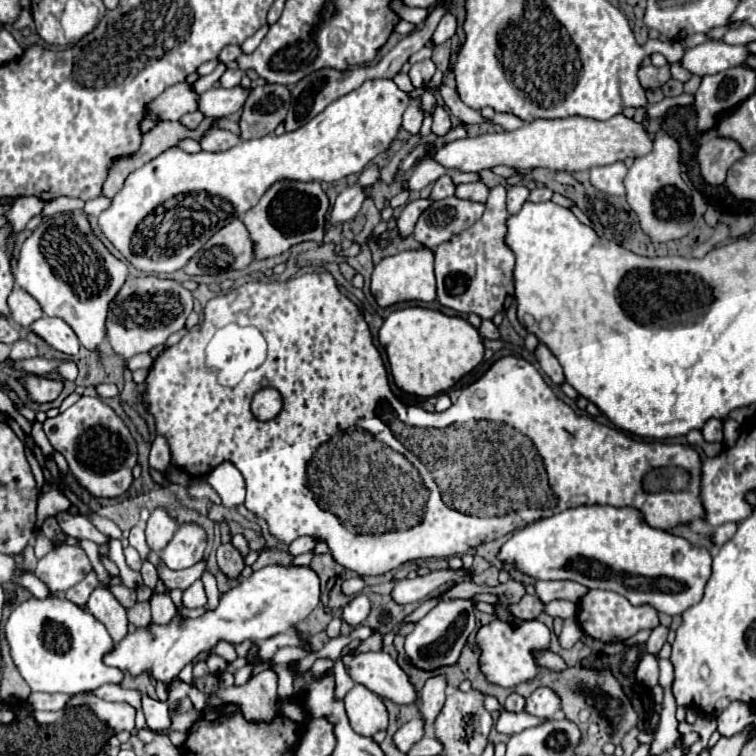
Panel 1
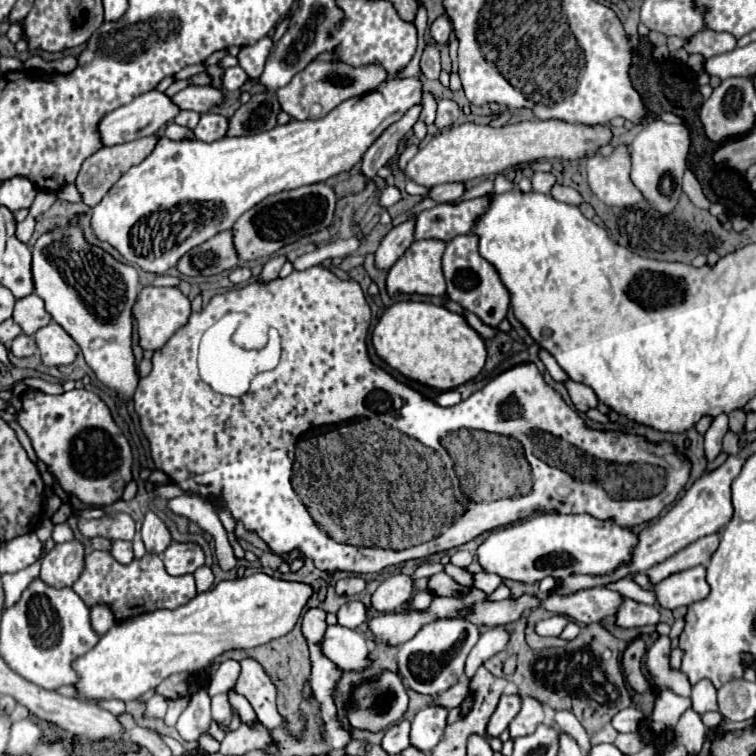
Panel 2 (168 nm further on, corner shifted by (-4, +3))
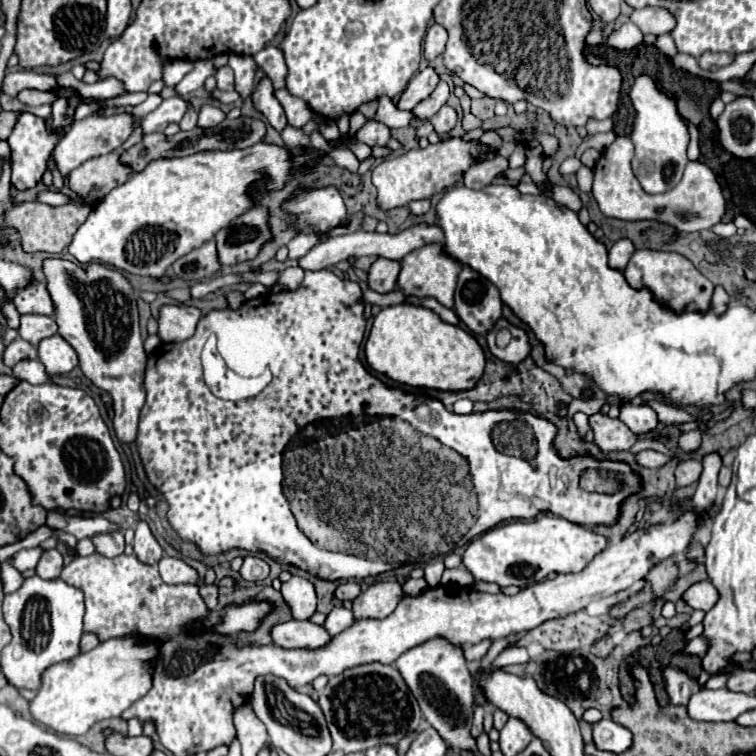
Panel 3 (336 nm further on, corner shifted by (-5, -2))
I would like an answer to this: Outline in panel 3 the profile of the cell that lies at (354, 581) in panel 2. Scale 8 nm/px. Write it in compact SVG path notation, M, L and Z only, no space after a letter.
M348 581L348 583L340 583L336 587L336 599L340 601L352 601L360 595L360 585L356 581Z

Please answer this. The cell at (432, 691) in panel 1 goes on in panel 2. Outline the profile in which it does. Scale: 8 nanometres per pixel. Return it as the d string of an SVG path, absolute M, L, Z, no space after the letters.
M425 706L421 708L411 724L411 744L423 752L429 752L435 748L435 744L443 736L445 720L447 720L447 708L443 706Z

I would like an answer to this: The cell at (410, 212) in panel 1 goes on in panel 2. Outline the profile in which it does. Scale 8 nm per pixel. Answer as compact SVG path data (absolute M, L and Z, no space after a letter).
M411 214L403 224L391 228L391 232L387 232L387 236L381 240L377 252L375 252L375 264L383 270L389 270L395 260L399 260L399 256L403 256L403 252L411 246L411 242L415 240L415 220L417 214Z

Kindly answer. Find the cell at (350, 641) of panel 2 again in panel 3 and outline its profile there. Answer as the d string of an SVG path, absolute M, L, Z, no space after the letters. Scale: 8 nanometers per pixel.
M284 621L270 629L270 637L274 645L284 649L318 649L328 641L328 633L324 633L322 625L314 625L310 621Z

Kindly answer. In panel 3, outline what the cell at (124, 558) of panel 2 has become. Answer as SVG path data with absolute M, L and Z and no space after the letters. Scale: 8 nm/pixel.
M110 531L110 533L96 533L90 537L96 551L104 557L118 557L124 553L124 535L122 531Z

